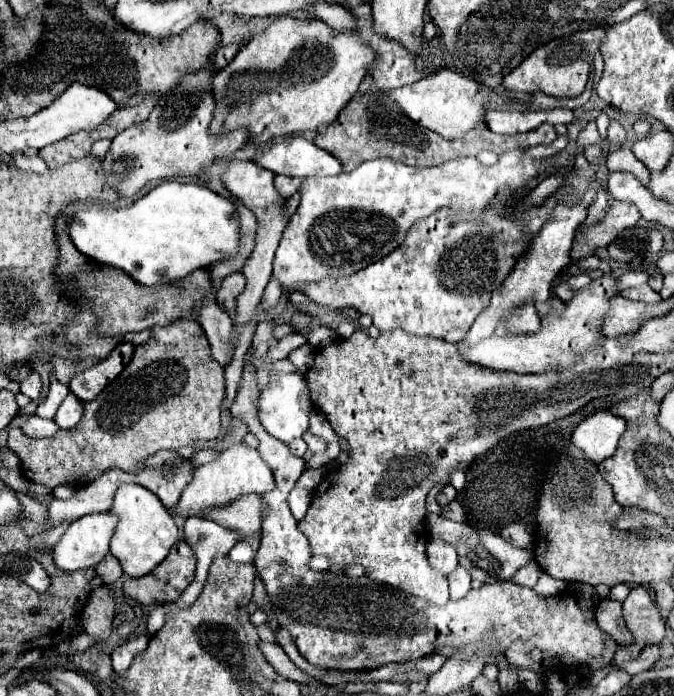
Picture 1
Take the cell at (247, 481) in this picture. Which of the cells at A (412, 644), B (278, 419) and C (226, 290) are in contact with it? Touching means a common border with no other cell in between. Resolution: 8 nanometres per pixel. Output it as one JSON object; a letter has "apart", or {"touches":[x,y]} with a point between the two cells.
{"A":{"touches":[269,469]},"B":"apart","C":"apart"}

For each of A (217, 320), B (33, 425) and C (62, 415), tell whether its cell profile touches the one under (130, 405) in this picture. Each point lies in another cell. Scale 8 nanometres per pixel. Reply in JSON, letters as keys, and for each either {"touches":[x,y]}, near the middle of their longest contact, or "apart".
{"A":{"touches":[208,342]},"B":{"touches":[38,437]},"C":{"touches":[78,421]}}

